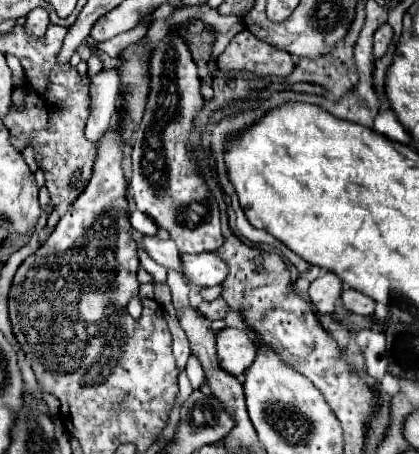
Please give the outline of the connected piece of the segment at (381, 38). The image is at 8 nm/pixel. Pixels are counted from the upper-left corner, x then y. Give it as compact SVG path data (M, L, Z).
M382 24L382 26L374 32L374 46L372 46L374 58L384 56L384 52L386 52L390 40L392 40L392 28L390 28L388 24Z

